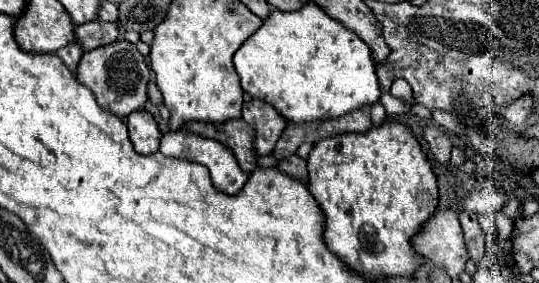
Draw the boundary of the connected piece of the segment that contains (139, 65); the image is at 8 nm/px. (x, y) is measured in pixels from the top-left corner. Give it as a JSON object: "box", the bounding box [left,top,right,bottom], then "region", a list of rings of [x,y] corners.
{"box":[76,40,150,118],"region":[[[116,40],[114,44],[84,52],[76,68],[76,80],[94,92],[100,108],[108,110],[118,118],[126,118],[128,114],[144,106],[144,102],[148,100],[148,94],[146,94],[148,78],[150,78],[150,68],[146,66],[144,56],[138,52],[134,44],[126,40]]]}

